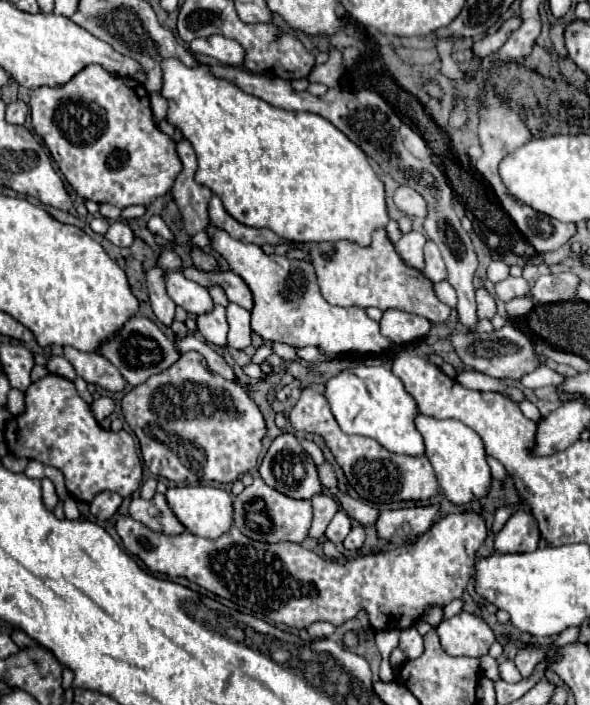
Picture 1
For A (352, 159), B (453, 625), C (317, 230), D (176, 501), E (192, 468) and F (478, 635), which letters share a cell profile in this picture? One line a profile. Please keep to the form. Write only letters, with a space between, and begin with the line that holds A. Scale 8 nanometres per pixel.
A C
B F
D
E

